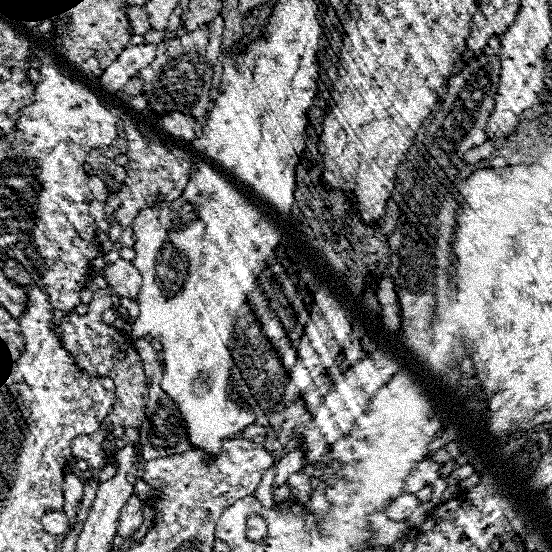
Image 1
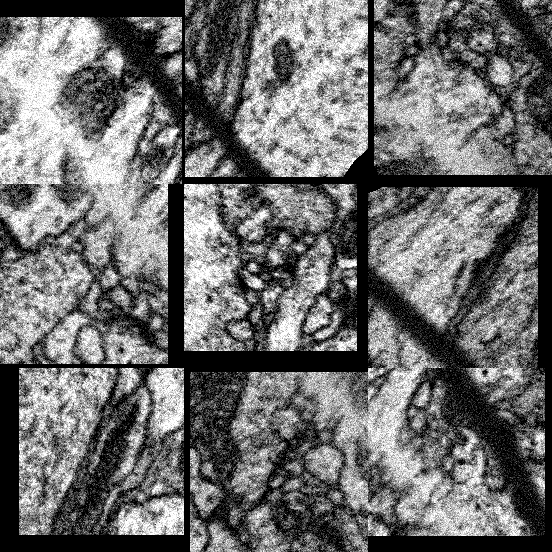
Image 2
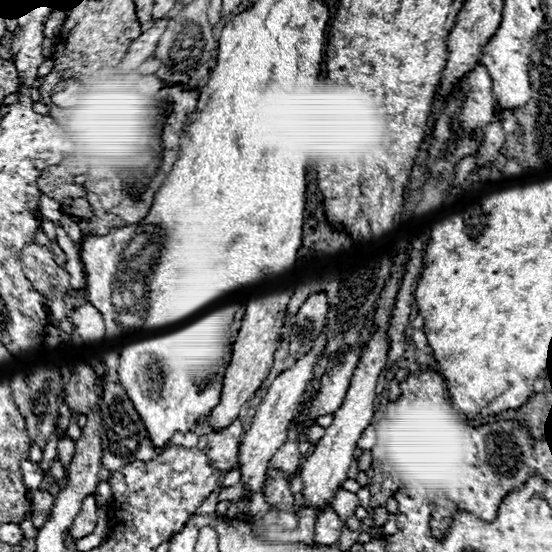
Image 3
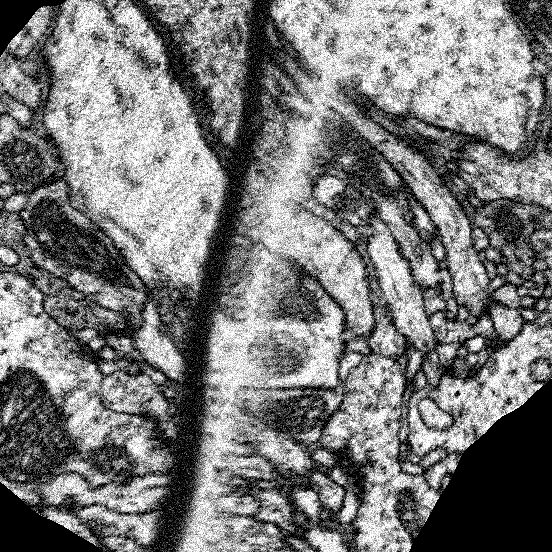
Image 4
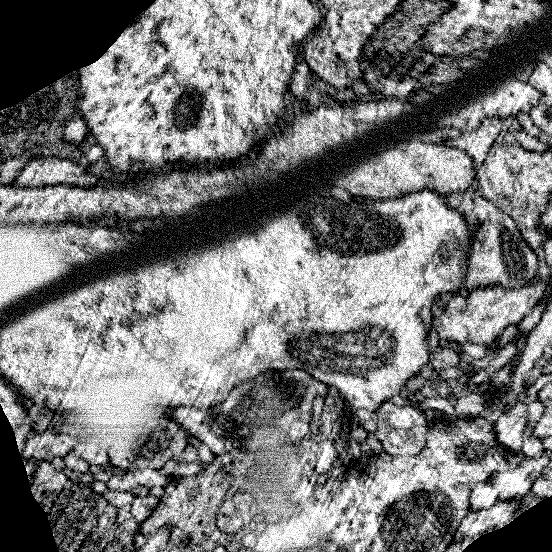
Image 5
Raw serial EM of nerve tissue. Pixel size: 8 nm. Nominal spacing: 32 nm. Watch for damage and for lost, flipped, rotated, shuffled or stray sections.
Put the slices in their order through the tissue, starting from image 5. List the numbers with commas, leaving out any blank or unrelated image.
5, 4, 3, 2, 1

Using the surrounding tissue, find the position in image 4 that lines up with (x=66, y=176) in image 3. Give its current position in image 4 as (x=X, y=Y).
(x=65, y=301)

